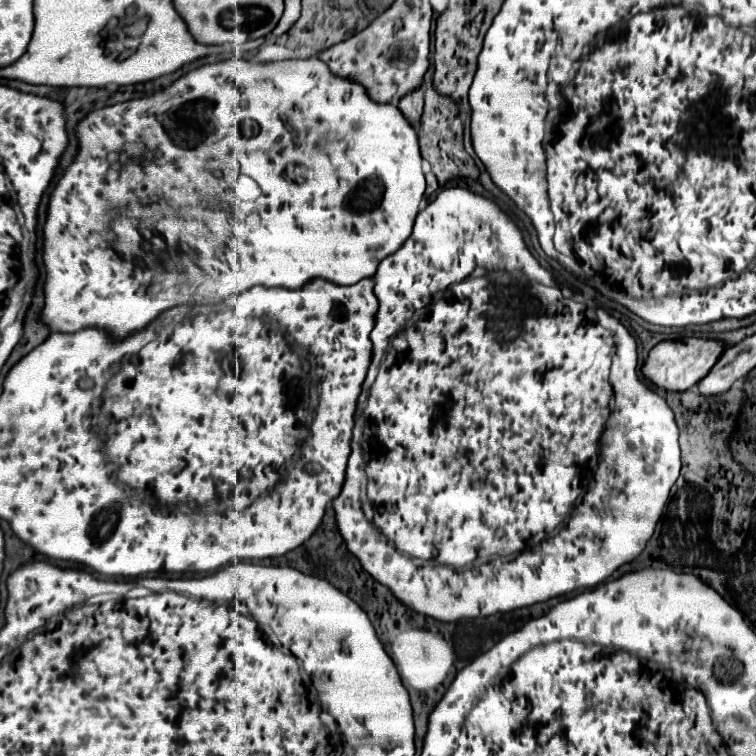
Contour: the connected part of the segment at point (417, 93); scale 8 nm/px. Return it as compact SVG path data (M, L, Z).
M418 86L418 88L412 90L410 94L402 96L398 106L402 108L402 112L404 112L404 116L408 118L410 124L418 124L420 112L422 112L422 106L424 106L424 88Z

